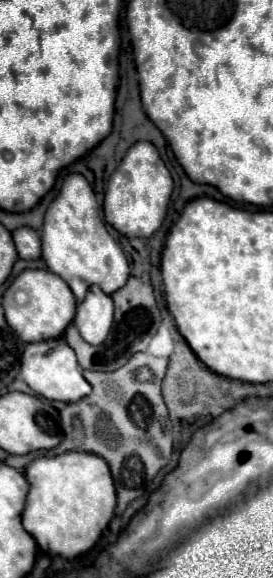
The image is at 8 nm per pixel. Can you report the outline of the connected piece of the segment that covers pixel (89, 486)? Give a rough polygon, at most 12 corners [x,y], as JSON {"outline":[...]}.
{"outline":[[37,458],[23,526],[41,550],[85,554],[115,512],[107,462]]}

